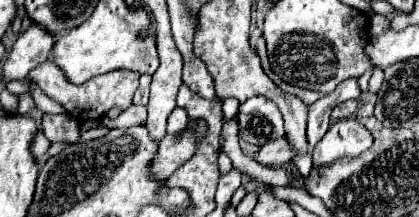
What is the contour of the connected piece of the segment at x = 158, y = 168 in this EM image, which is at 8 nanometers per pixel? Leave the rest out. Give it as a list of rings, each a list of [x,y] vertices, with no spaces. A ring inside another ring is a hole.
[[[198,124],[196,130],[184,130],[180,142],[174,142],[172,136],[166,136],[158,144],[156,160],[150,164],[148,178],[154,180],[166,180],[178,166],[182,166],[196,150],[196,142],[206,134],[206,124]],[[200,130],[200,132],[198,132]]]

